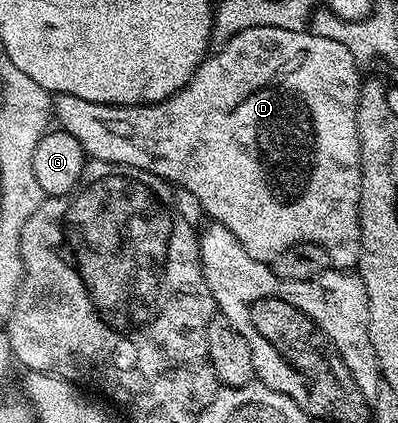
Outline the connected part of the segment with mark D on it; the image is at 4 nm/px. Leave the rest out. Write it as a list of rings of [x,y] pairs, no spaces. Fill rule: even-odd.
[[[254,27],[237,33],[221,51],[208,54],[193,73],[191,80],[177,93],[159,103],[138,103],[132,107],[116,103],[98,103],[85,101],[85,97],[56,94],[53,99],[53,119],[62,130],[68,131],[77,141],[81,141],[81,149],[91,159],[109,161],[117,165],[129,165],[166,181],[175,187],[189,189],[201,201],[208,220],[220,223],[257,261],[270,264],[277,253],[285,253],[298,243],[315,243],[327,253],[330,266],[335,269],[351,269],[356,266],[361,251],[361,229],[359,228],[359,194],[361,193],[361,153],[358,151],[357,105],[361,84],[359,77],[360,64],[353,53],[326,37],[317,37],[304,29],[290,31],[276,27]]]

